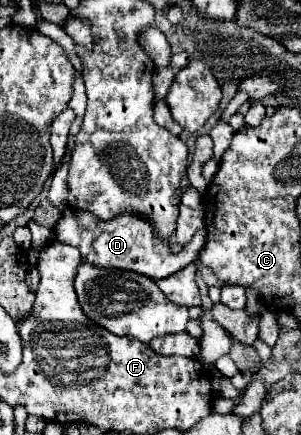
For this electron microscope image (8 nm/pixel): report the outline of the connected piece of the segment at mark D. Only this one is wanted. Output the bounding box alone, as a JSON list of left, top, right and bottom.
[54,207,198,281]

